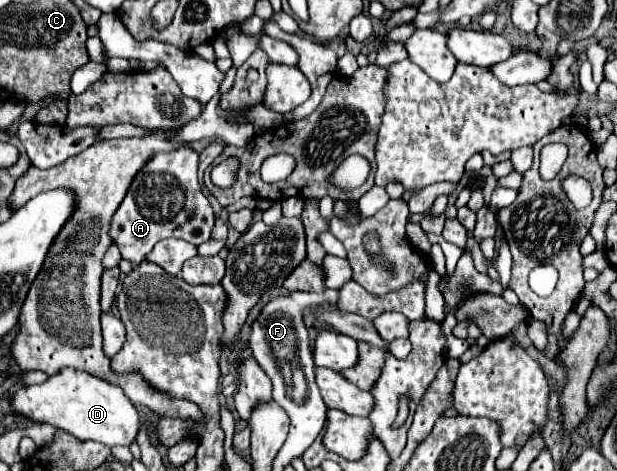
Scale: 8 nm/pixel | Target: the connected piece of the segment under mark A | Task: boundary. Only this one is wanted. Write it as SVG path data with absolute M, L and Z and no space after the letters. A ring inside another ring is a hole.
M188 145L172 151L156 151L144 163L112 219L110 237L114 243L118 243L124 259L138 265L158 241L168 237L184 239L192 245L200 245L210 239L214 213L208 199L202 195L196 171L198 153Z

